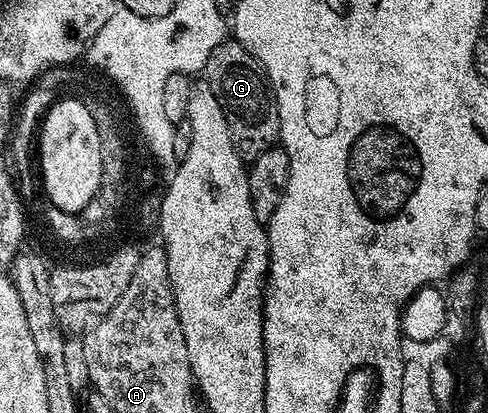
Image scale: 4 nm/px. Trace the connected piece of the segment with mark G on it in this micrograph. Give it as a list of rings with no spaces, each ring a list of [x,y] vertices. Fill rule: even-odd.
[[[225,38],[210,53],[202,72],[203,78],[214,89],[214,97],[218,97],[218,105],[222,105],[222,113],[226,113],[226,125],[230,125],[230,137],[234,141],[234,149],[238,157],[245,161],[258,158],[266,149],[277,146],[280,137],[280,118],[276,108],[276,98],[272,96],[272,86],[268,83],[268,75],[251,53],[237,43],[235,38]]]

